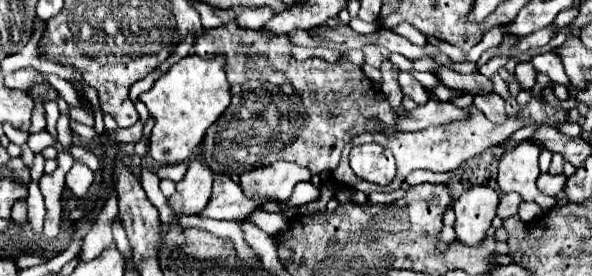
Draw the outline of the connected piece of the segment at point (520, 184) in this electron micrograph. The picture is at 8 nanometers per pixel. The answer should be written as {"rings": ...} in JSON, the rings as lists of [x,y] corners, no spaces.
{"rings":[[[523,141],[519,143],[513,151],[503,153],[503,157],[499,159],[499,177],[497,183],[501,187],[503,193],[519,193],[523,195],[523,199],[527,201],[537,201],[545,211],[551,209],[557,199],[555,197],[545,197],[539,193],[535,181],[539,177],[539,155],[541,155],[541,147],[531,143],[531,141]]]}

